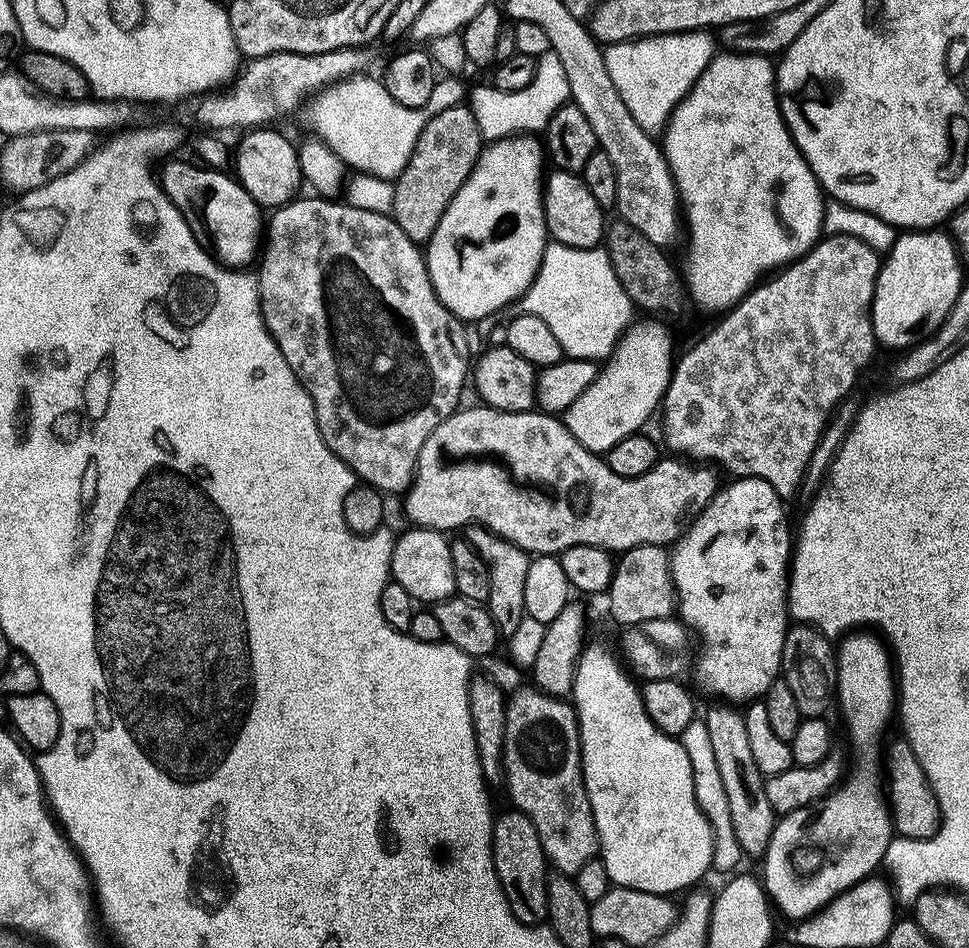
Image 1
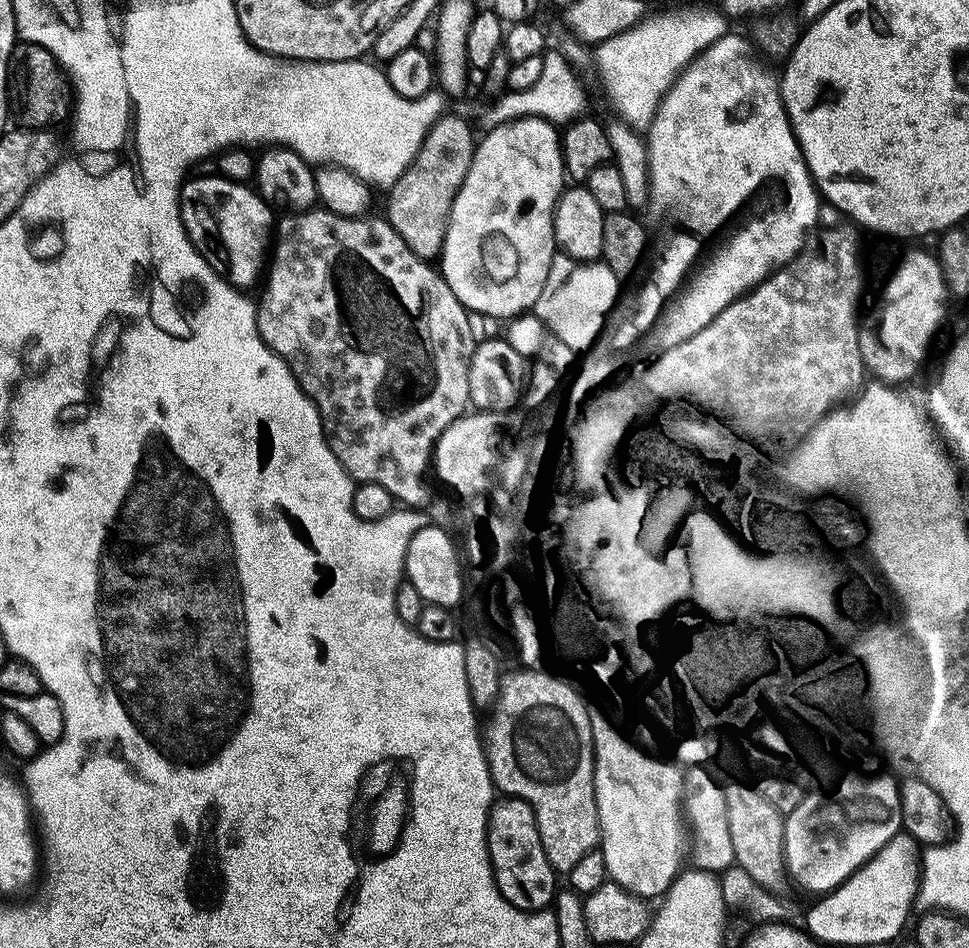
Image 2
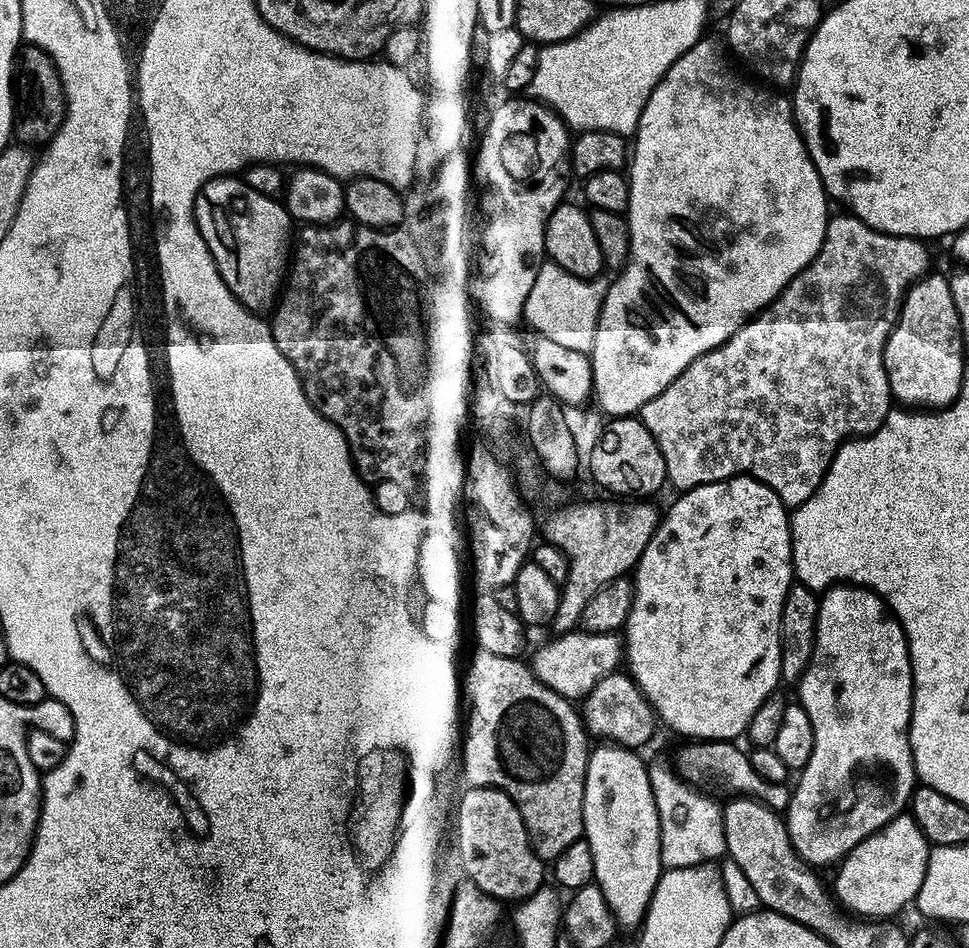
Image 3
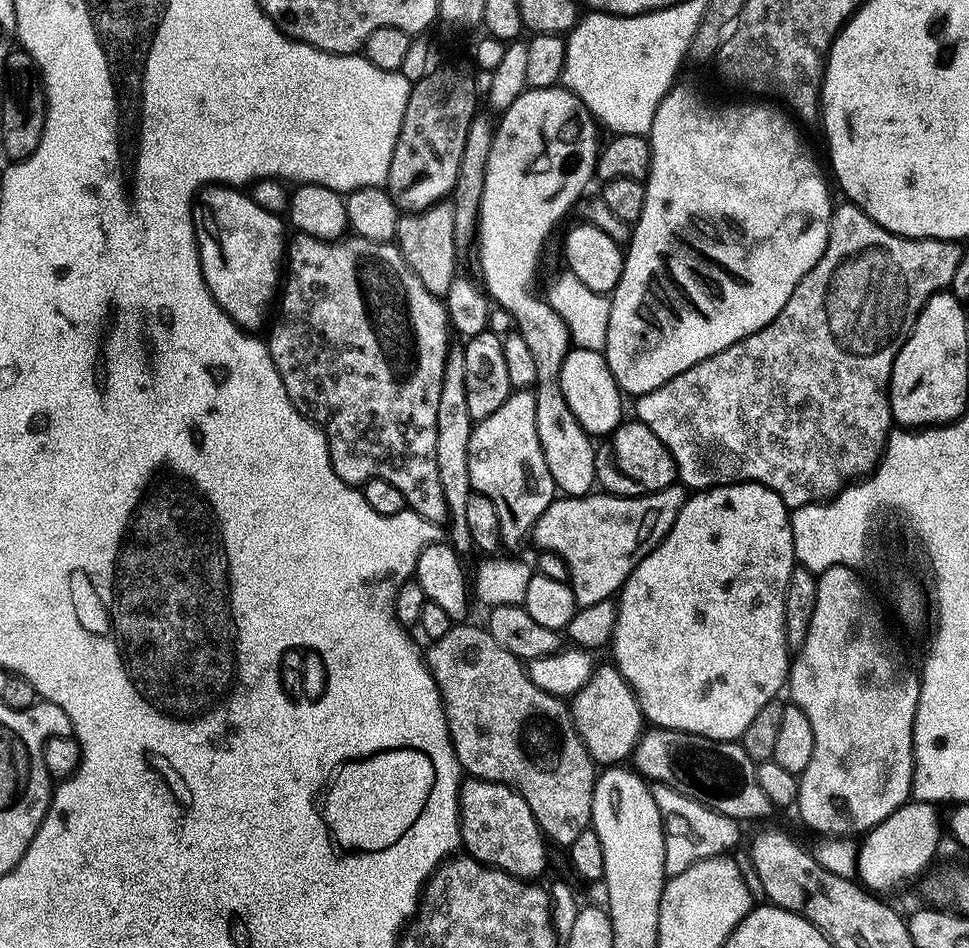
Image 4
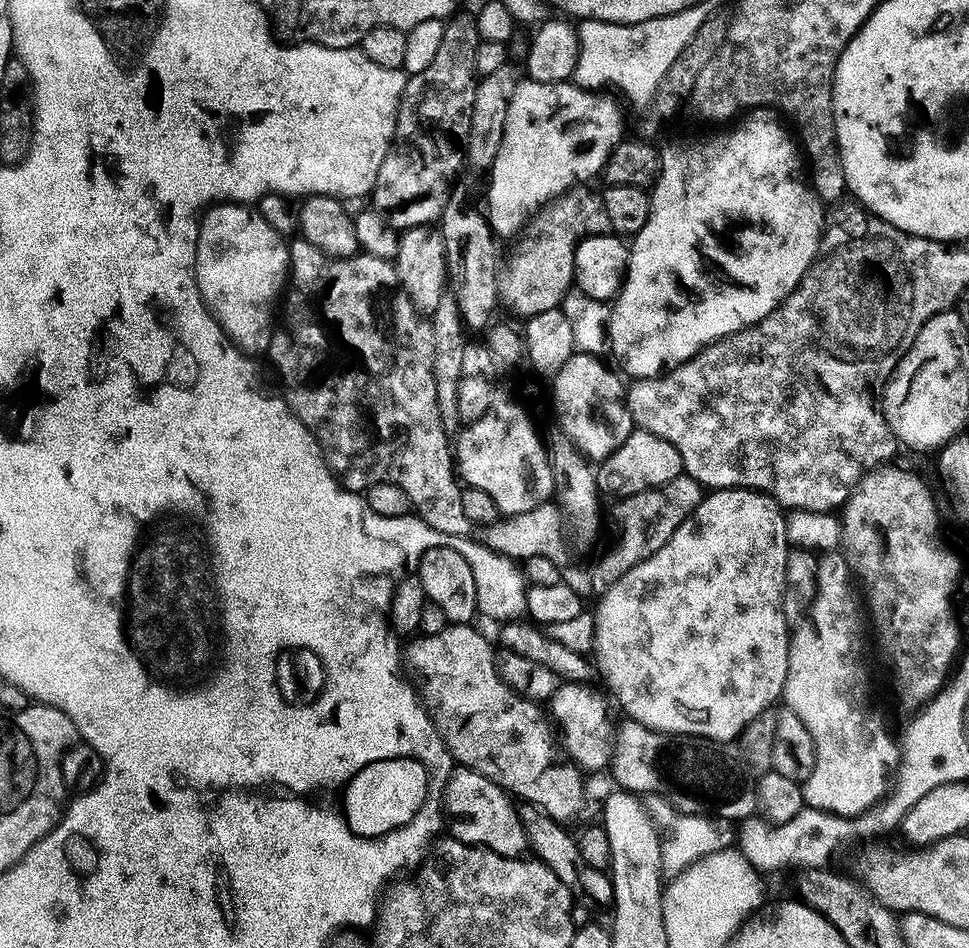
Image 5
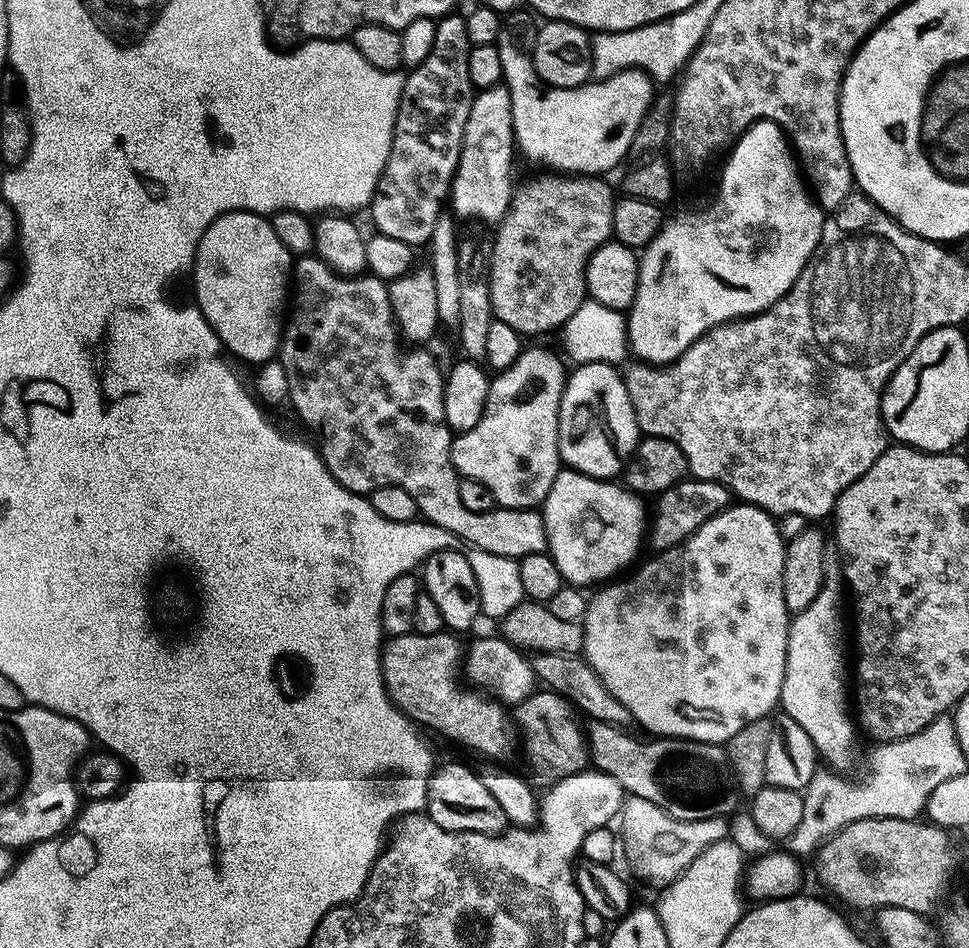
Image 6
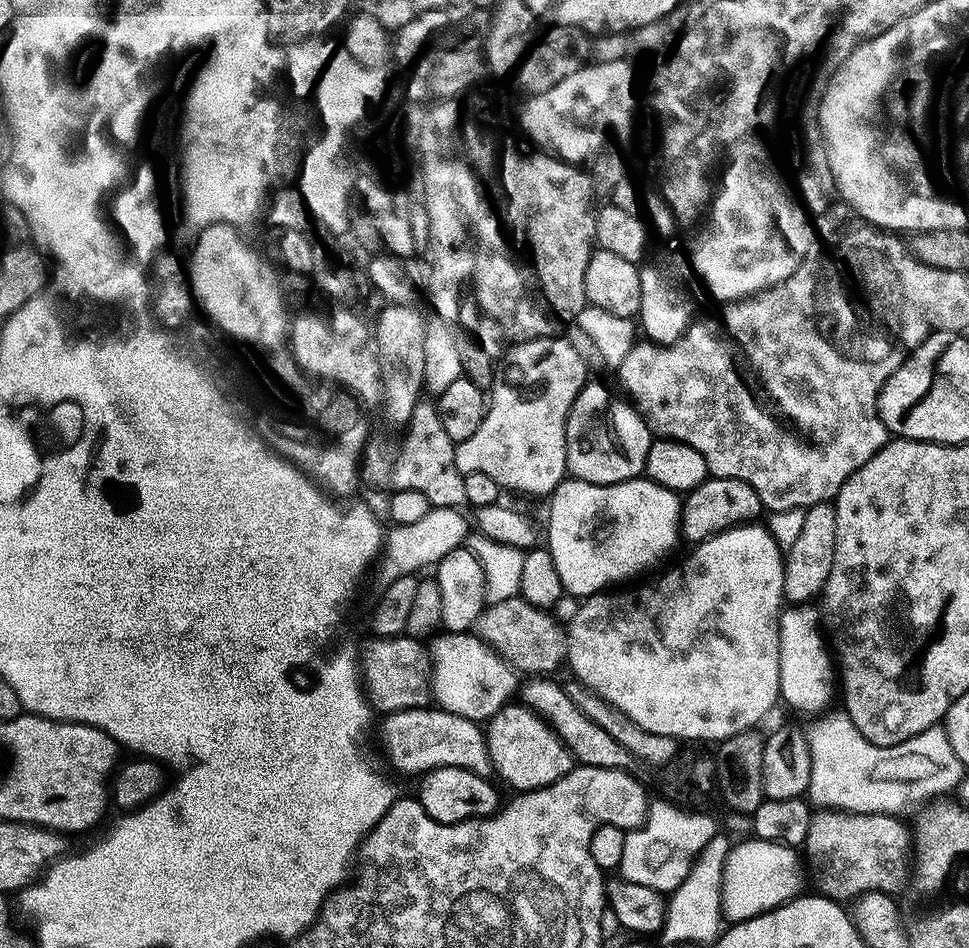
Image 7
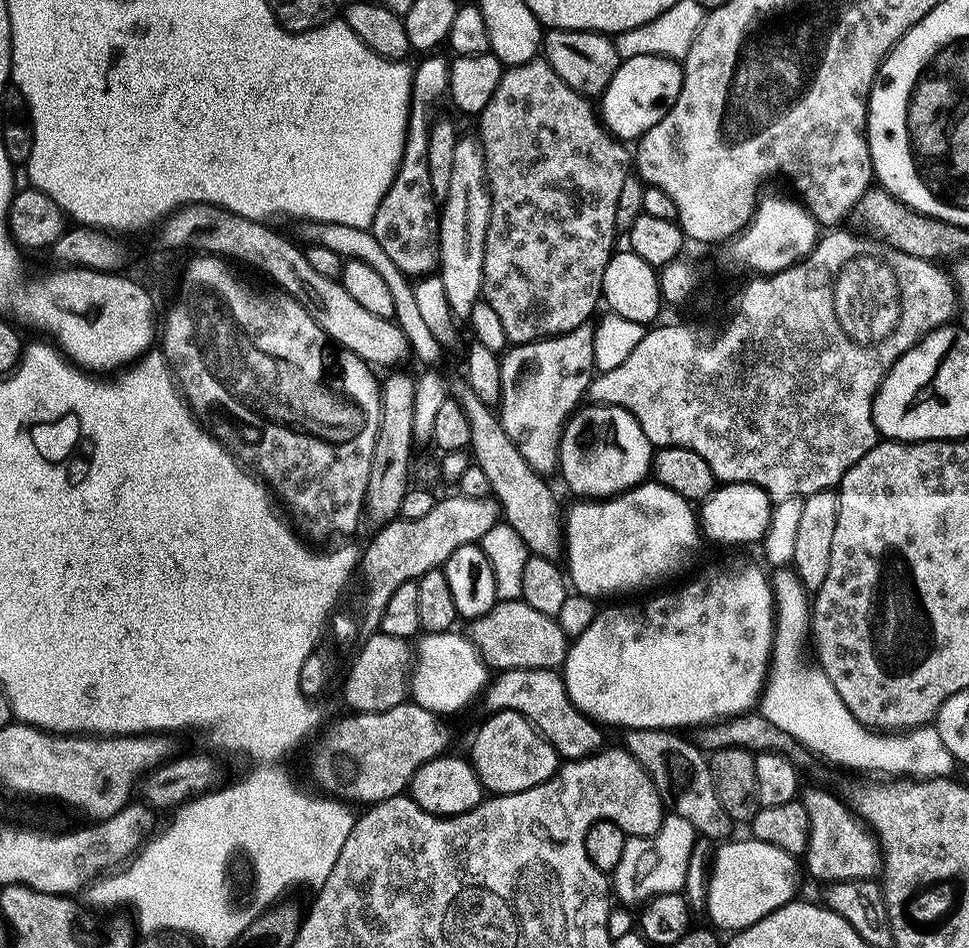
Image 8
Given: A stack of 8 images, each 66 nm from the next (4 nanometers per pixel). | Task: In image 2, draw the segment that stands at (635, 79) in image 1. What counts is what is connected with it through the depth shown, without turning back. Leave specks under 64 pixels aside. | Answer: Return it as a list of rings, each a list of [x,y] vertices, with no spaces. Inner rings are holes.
[[[704,8],[701,12],[664,12],[661,16],[649,15],[640,24],[625,33],[618,34],[599,45],[594,52],[594,68],[600,71],[600,80],[604,83],[604,92],[610,103],[616,107],[615,115],[637,130],[651,128],[658,114],[660,104],[676,80],[696,61],[714,42],[729,35],[730,20],[721,11]]]

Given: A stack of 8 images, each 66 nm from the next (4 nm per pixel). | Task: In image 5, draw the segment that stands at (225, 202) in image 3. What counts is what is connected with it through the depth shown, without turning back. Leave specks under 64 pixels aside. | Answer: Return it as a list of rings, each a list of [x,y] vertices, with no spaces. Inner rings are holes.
[[[218,204],[209,208],[204,213],[200,222],[200,237],[196,243],[196,281],[198,282],[198,290],[202,294],[206,306],[212,311],[213,318],[224,327],[225,334],[229,336],[233,344],[253,358],[260,358],[263,352],[265,355],[272,347],[274,325],[278,320],[278,305],[285,295],[286,285],[290,280],[291,266],[292,253],[290,251],[289,241],[285,237],[280,236],[278,230],[274,230],[274,226],[270,226],[270,222],[266,222],[266,218],[262,218],[255,207],[242,204]]]

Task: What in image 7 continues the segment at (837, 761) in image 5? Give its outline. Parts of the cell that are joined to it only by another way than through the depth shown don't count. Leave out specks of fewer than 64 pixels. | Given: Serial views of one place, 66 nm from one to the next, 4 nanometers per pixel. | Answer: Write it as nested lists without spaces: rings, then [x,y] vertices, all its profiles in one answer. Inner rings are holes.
[[[816,606],[789,607],[780,617],[780,694],[783,703],[788,703],[796,712],[823,713],[823,708],[832,700],[832,684],[834,688],[834,656],[822,631],[821,609]]]

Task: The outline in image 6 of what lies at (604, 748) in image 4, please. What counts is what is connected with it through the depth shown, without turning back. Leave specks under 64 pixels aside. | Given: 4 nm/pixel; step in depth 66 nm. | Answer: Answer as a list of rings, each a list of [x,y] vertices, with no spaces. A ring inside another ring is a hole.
[[[540,690],[526,702],[515,705],[514,720],[520,723],[524,731],[524,748],[528,751],[528,760],[540,772],[545,772],[551,778],[573,776],[576,772],[583,772],[590,764],[590,748],[580,737],[580,728],[572,724],[577,713],[568,700],[561,698],[553,691]],[[516,712],[516,716],[515,716]],[[573,712],[573,713],[572,713]],[[548,720],[556,720],[556,732],[548,725]],[[572,744],[572,748],[567,748]]]

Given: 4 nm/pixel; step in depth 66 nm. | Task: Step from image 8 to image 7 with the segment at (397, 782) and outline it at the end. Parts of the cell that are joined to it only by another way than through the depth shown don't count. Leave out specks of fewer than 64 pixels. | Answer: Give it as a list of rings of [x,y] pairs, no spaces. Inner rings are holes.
[[[441,708],[393,712],[383,720],[380,740],[398,773],[424,776],[436,768],[454,768],[470,770],[484,779],[495,777],[485,731],[475,721],[451,715]]]

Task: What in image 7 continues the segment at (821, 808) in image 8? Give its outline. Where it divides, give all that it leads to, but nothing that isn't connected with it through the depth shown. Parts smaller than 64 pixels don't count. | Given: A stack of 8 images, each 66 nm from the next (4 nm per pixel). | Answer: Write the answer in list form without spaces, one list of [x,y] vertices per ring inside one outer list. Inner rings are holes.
[[[819,811],[815,813],[812,817],[812,822],[810,826],[810,834],[807,836],[807,842],[804,847],[804,854],[806,857],[806,864],[808,867],[808,872],[810,875],[810,880],[812,880],[816,886],[815,891],[821,895],[825,896],[830,900],[834,900],[837,903],[849,903],[860,899],[866,893],[880,892],[886,893],[888,895],[896,894],[896,891],[900,887],[907,885],[910,880],[910,861],[914,856],[914,836],[908,828],[903,824],[903,819],[897,818],[895,815],[888,814],[852,814],[841,811]]]

